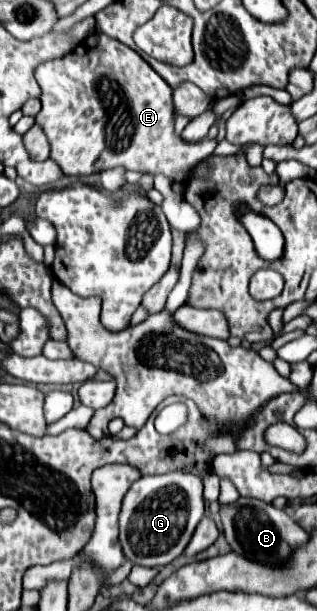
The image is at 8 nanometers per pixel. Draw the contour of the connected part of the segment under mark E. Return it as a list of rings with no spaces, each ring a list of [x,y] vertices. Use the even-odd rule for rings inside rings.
[[[93,31],[83,43],[61,59],[41,63],[35,71],[35,79],[41,87],[41,111],[35,121],[43,127],[49,145],[51,159],[61,167],[65,175],[81,177],[101,173],[105,169],[123,167],[139,171],[143,175],[165,175],[171,185],[177,183],[177,173],[191,171],[201,159],[215,151],[215,139],[205,137],[199,143],[187,143],[173,129],[171,111],[171,87],[153,71],[153,67],[131,47],[109,39],[107,35]]]

